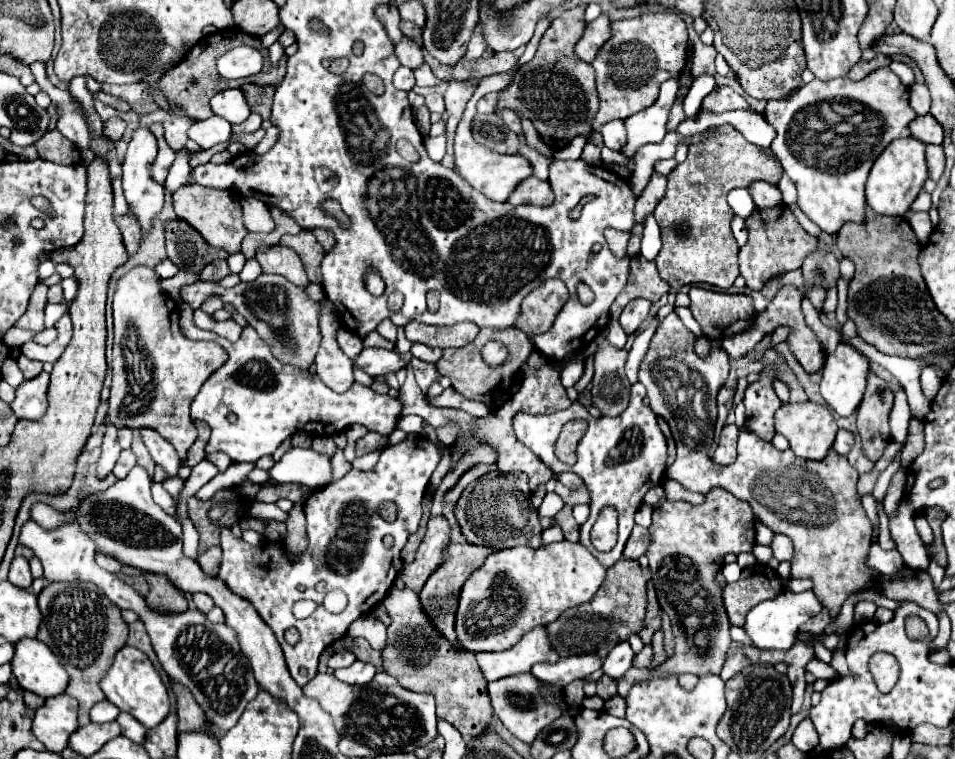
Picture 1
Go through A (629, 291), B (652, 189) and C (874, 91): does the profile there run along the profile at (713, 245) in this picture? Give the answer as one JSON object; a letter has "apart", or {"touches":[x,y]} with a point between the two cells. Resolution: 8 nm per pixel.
{"A":{"touches":[661,277]},"B":{"touches":[662,196]},"C":{"touches":[781,165]}}

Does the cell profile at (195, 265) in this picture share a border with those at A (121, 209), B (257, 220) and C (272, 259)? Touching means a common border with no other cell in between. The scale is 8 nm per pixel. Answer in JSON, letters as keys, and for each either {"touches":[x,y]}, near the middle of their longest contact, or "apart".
{"A":"apart","B":"apart","C":"apart"}

